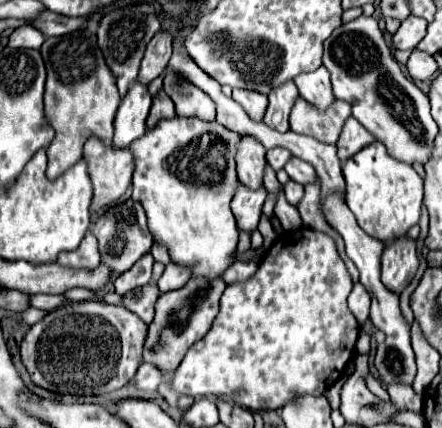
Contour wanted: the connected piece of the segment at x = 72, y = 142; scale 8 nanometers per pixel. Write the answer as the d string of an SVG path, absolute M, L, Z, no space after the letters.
M78 29L70 35L62 37L48 37L40 47L42 59L46 61L46 91L44 91L44 113L48 123L54 127L56 135L46 149L48 153L48 171L46 175L50 179L56 179L60 173L64 173L68 167L72 167L76 161L82 159L82 147L88 137L96 135L98 139L110 143L112 141L112 123L116 109L120 105L120 93L114 85L114 73L110 73L108 65L104 63L102 51L96 43L96 33L90 33L86 29Z

